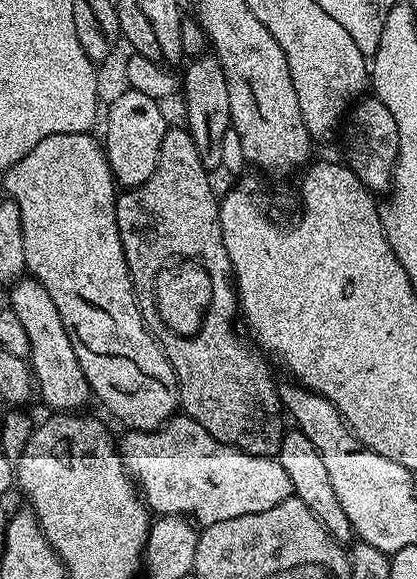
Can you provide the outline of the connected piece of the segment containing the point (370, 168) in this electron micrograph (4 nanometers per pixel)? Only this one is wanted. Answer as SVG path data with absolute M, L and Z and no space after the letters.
M367 96L352 105L343 122L342 142L344 163L353 175L360 178L366 189L388 189L392 185L393 168L397 164L399 130L395 126L395 118L391 118L391 110L387 110L387 106L383 106L381 100L374 96Z

